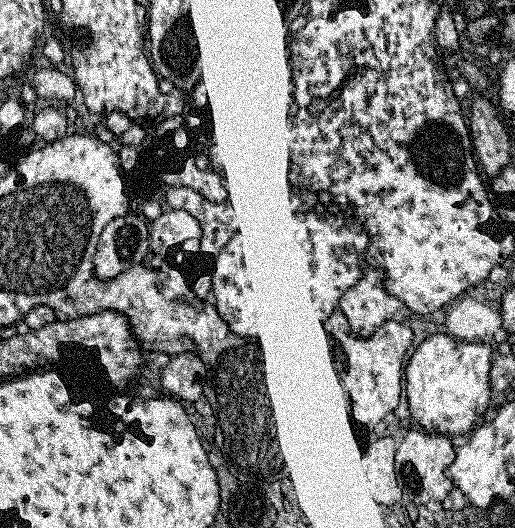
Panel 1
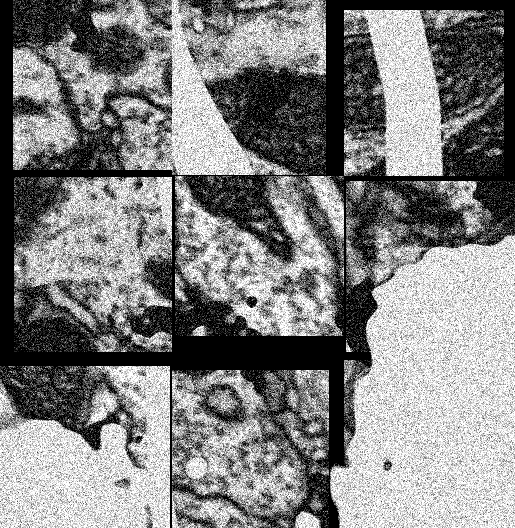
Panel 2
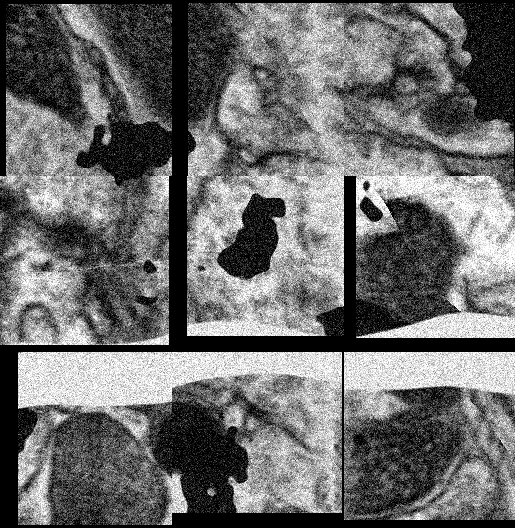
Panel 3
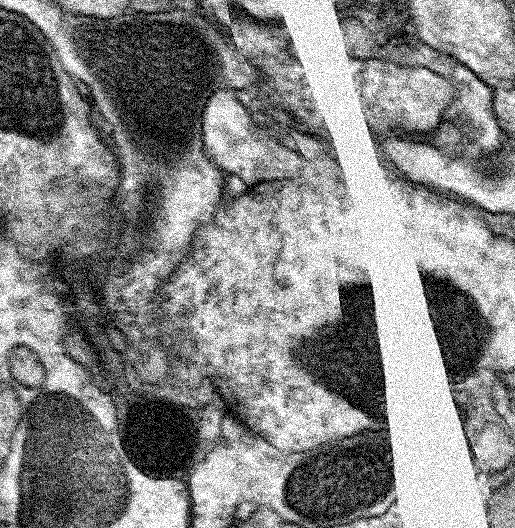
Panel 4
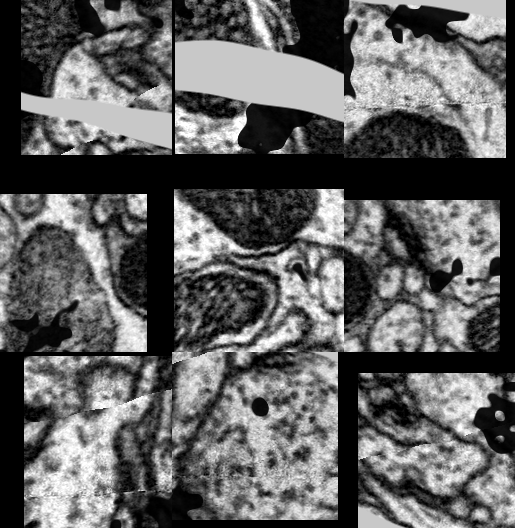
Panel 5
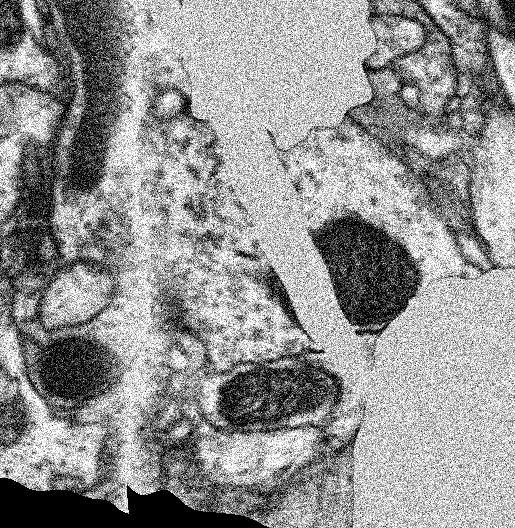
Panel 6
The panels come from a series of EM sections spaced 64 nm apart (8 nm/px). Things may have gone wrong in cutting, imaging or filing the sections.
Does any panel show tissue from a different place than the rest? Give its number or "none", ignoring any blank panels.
1

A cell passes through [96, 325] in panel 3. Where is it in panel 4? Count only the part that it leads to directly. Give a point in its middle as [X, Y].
[80, 352]

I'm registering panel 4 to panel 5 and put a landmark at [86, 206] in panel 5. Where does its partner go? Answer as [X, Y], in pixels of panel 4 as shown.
[86, 376]

